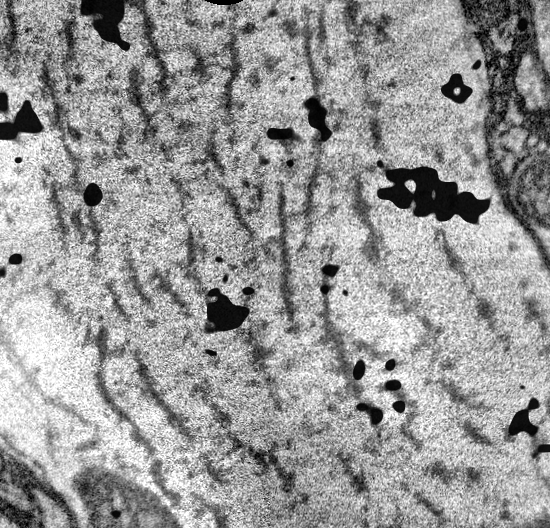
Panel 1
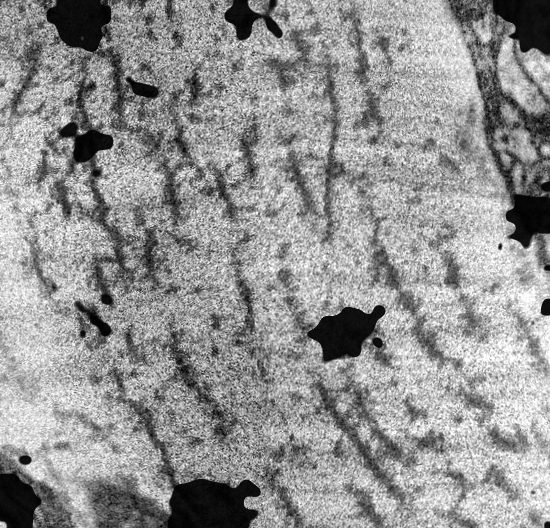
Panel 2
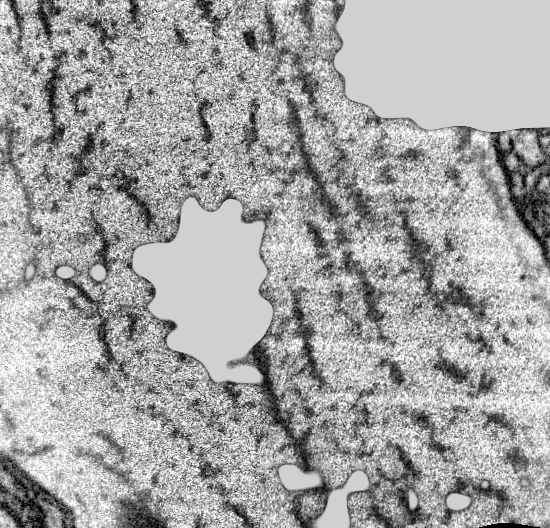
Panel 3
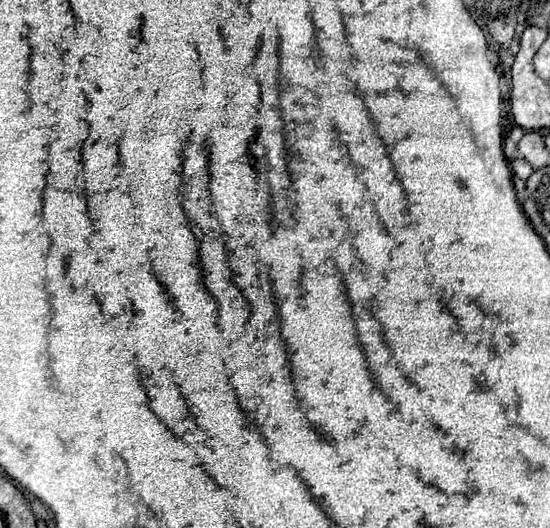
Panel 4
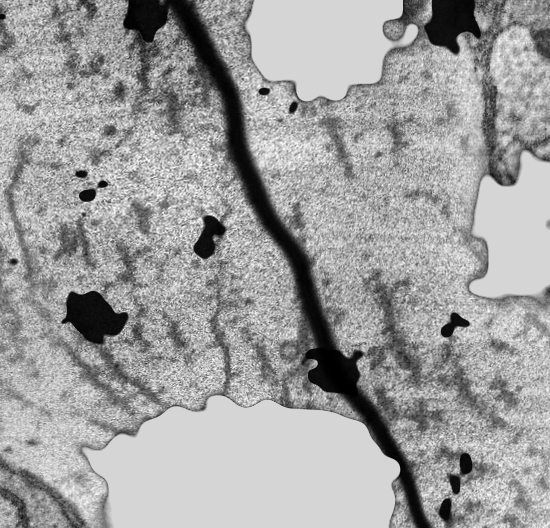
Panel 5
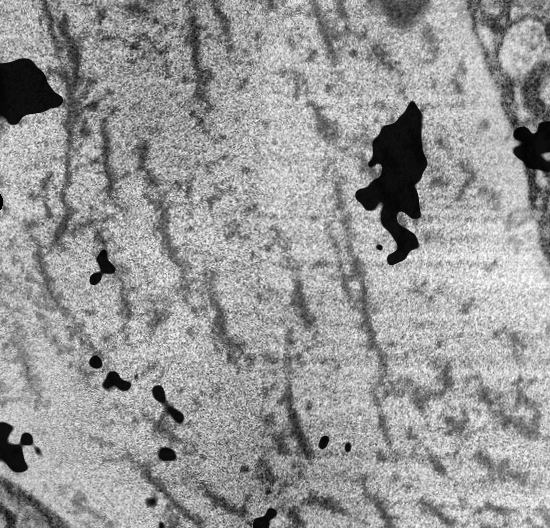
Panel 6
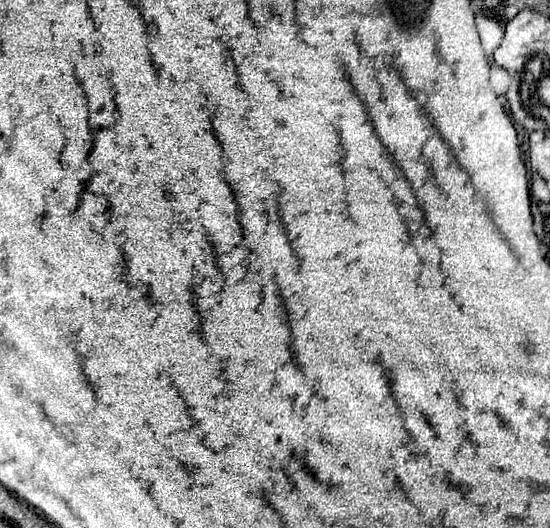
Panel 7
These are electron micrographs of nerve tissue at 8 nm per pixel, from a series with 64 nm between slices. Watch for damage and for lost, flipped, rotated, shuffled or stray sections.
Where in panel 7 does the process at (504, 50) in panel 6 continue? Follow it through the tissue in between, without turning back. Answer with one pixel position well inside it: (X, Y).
(529, 33)

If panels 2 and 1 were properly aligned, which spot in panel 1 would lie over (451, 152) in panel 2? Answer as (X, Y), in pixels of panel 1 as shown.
(449, 153)

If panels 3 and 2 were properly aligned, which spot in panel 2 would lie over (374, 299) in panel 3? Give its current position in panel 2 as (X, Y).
(376, 294)

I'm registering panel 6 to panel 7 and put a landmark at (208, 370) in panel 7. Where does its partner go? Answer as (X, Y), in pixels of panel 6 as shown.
(209, 363)

